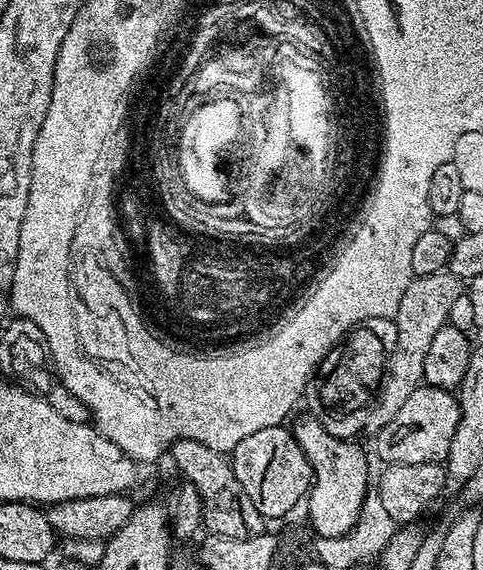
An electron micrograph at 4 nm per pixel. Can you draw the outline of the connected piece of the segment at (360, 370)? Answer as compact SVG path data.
M368 317L359 321L353 328L330 349L329 354L317 364L317 370L309 378L303 394L304 404L309 404L308 412L332 437L350 439L364 430L367 415L373 410L374 404L381 392L381 383L389 371L389 360L395 351L397 342L397 323L392 317Z

